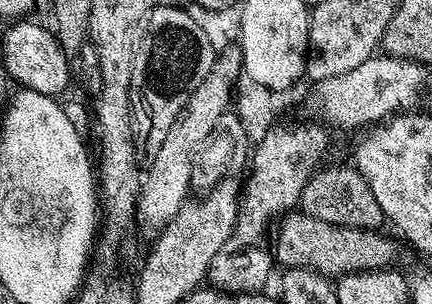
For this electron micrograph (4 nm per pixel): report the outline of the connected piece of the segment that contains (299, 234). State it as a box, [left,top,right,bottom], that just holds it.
[274,209,396,277]

